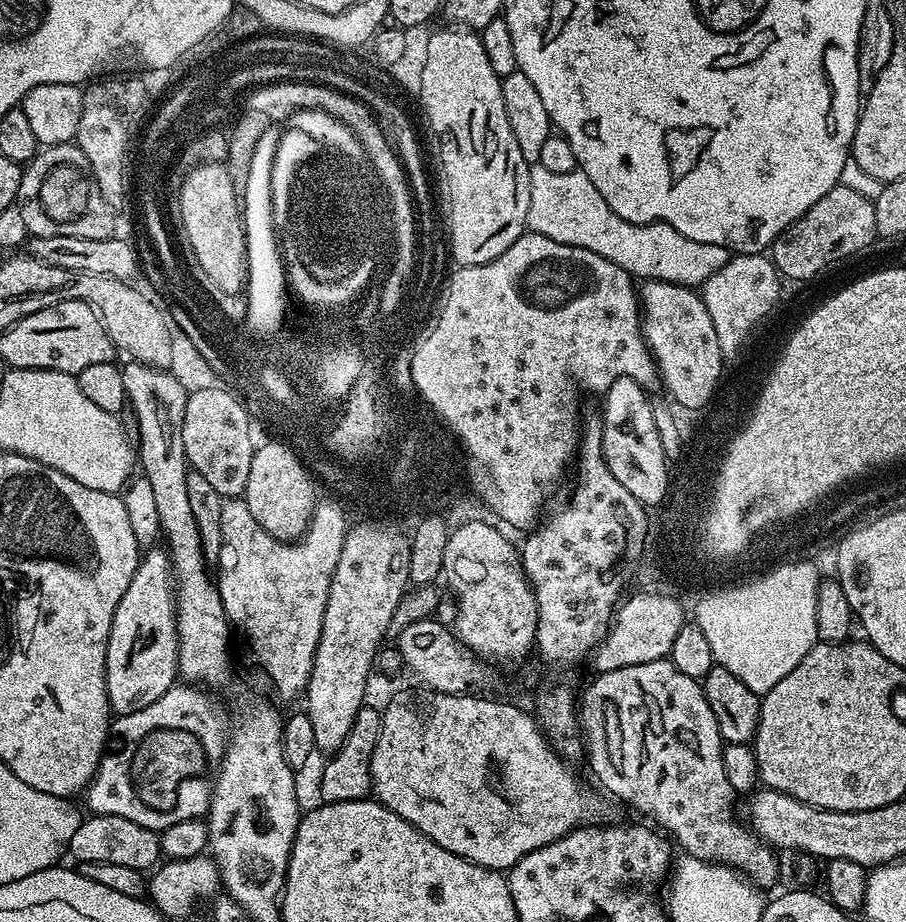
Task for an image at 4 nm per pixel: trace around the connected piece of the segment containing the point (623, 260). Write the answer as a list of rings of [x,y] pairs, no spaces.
[[[539,162],[528,169],[530,178],[530,210],[528,211],[527,227],[531,231],[542,234],[554,242],[562,242],[566,246],[578,246],[582,250],[590,250],[594,254],[602,254],[614,266],[627,270],[629,276],[637,281],[660,281],[674,283],[678,286],[699,289],[716,271],[726,266],[730,259],[727,248],[714,246],[706,242],[694,242],[694,238],[686,238],[686,234],[678,234],[674,226],[669,224],[631,224],[626,218],[618,218],[610,206],[606,206],[606,198],[594,190],[594,182],[586,178],[586,174],[579,170],[570,174],[553,174],[546,170]]]

